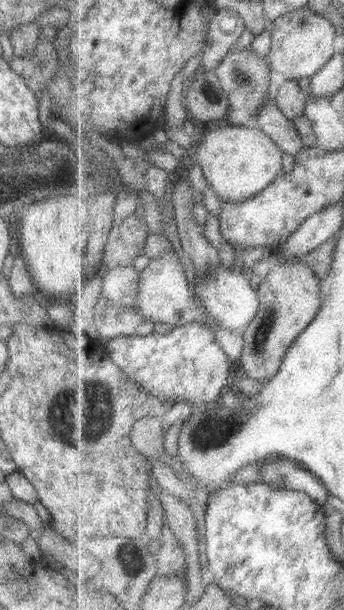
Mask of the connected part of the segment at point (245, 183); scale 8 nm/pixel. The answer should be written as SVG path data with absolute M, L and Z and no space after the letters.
M257 124L225 125L206 133L194 158L196 164L203 167L209 186L222 201L241 203L262 194L282 175L285 153Z

